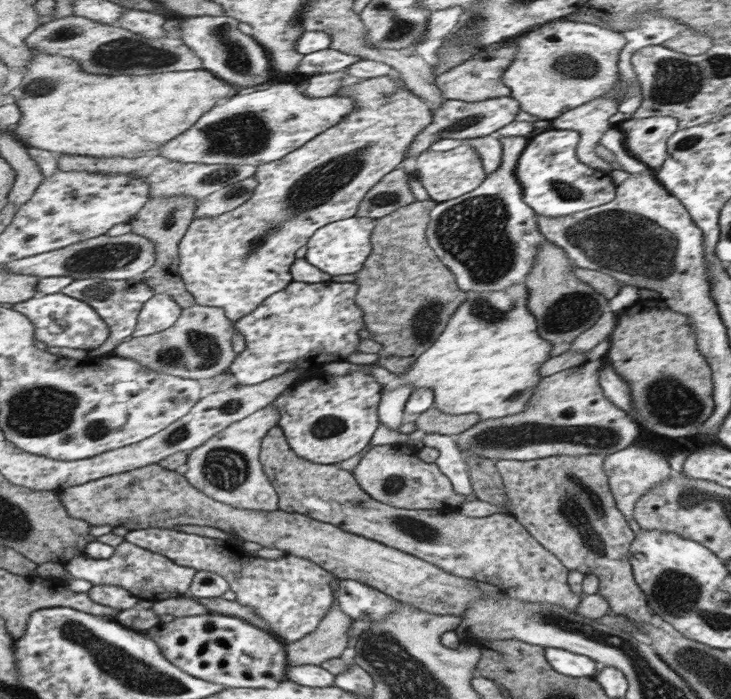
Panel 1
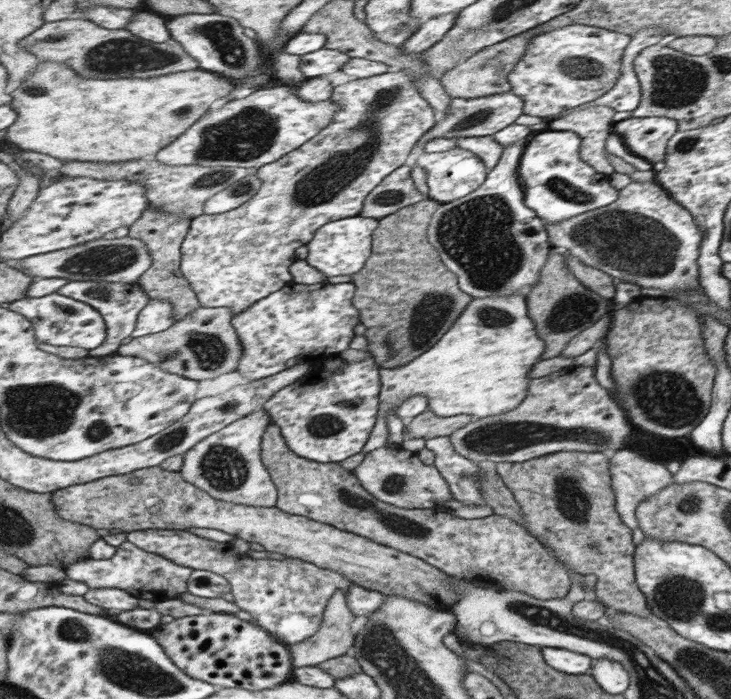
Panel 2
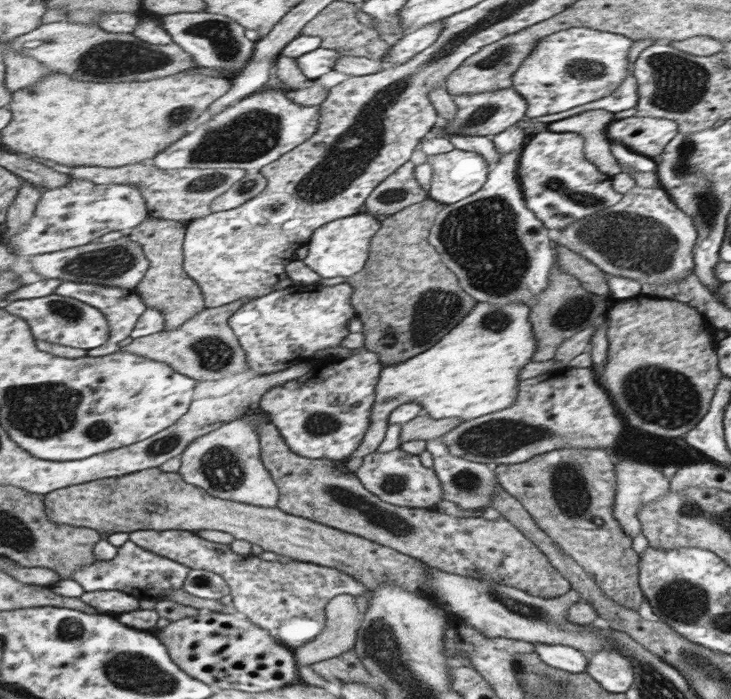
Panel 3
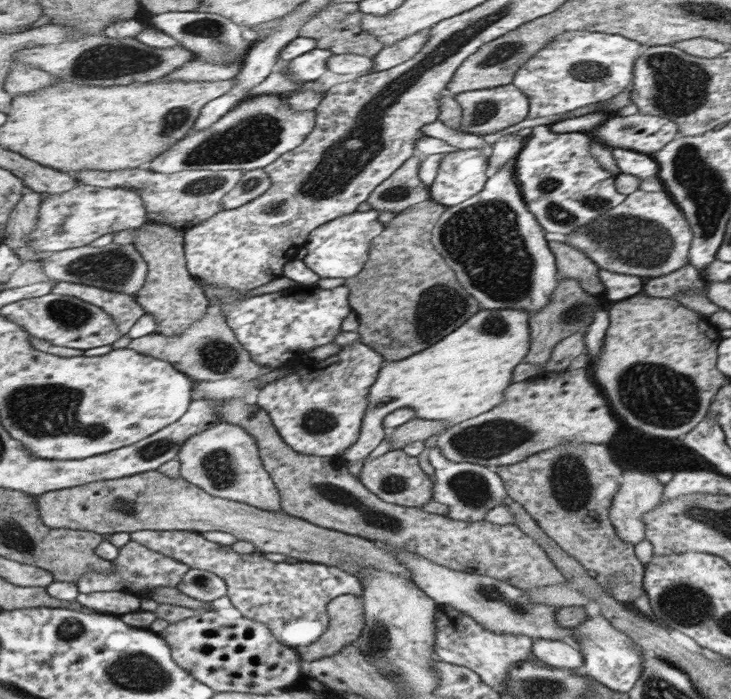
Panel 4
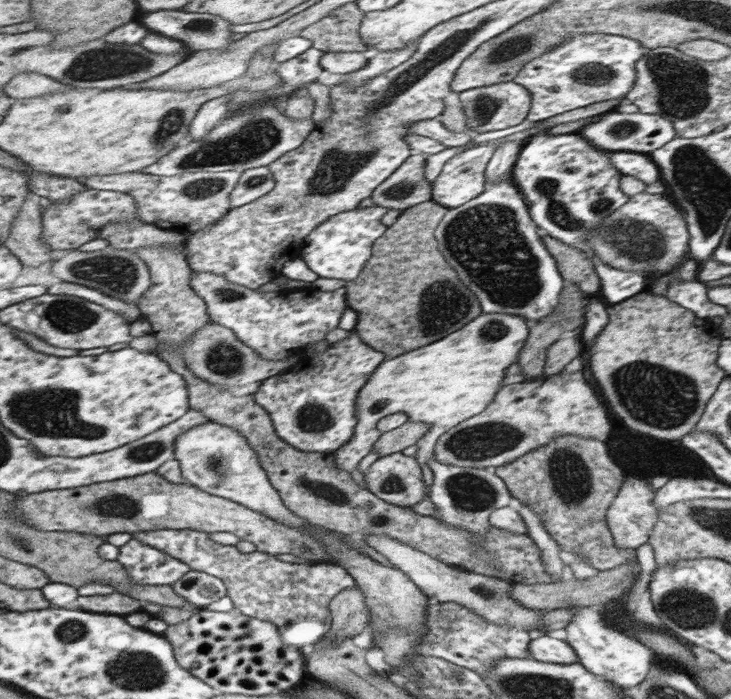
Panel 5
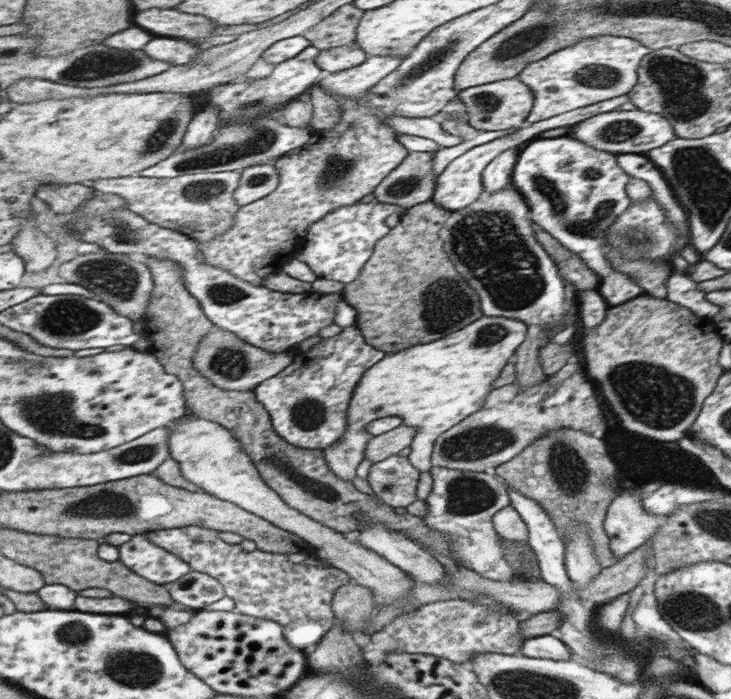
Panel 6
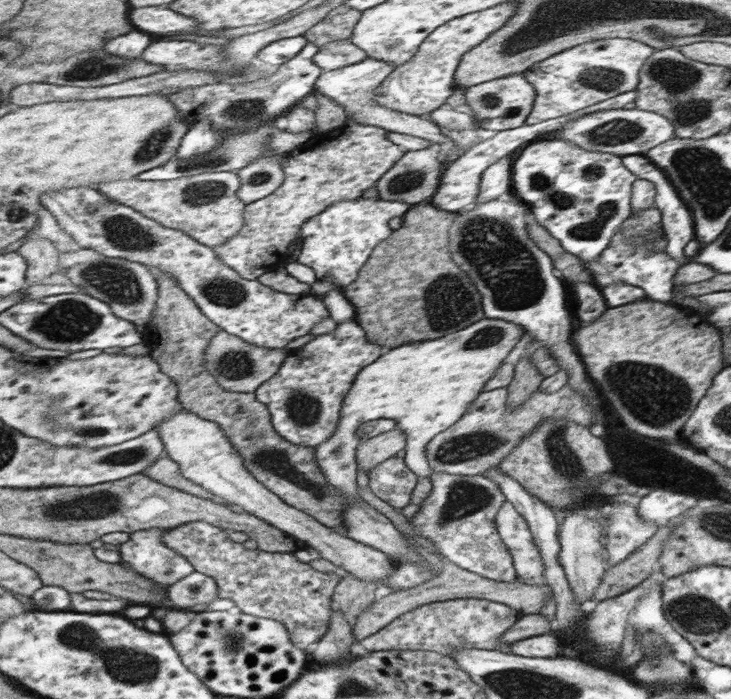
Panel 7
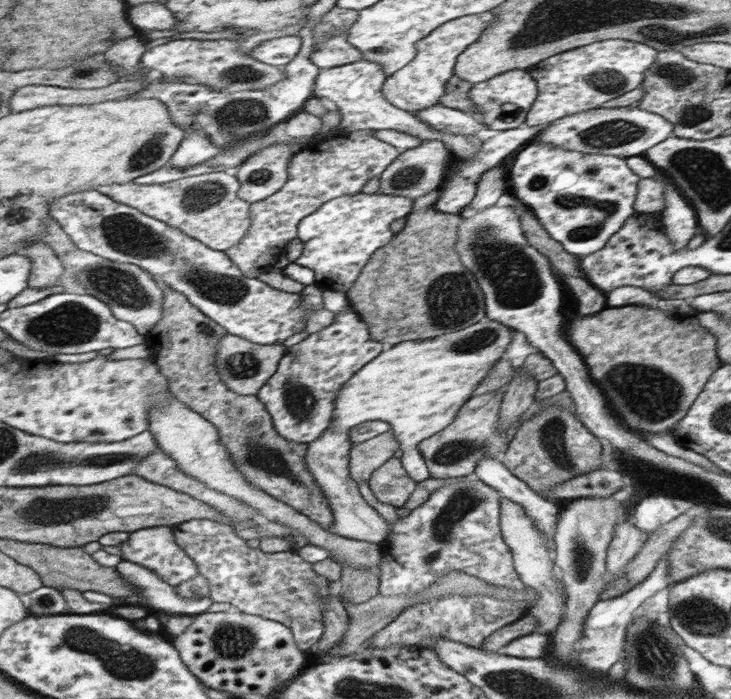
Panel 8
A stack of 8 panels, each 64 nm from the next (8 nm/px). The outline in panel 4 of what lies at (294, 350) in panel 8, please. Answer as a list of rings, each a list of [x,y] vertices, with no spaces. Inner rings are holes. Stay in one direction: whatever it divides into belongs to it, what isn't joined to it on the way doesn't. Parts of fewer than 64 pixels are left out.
[[[357,340],[342,346],[334,356],[314,362],[310,369],[272,381],[260,390],[256,404],[272,416],[277,431],[296,452],[340,457],[361,436],[369,392],[385,363],[382,353]]]

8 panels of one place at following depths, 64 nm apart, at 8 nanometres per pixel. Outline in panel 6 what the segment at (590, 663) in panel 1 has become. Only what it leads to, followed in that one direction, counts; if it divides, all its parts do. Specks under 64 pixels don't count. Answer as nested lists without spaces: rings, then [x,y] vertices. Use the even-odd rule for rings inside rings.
[[[552,635],[524,639],[520,654],[528,658],[548,660],[568,660],[574,657],[569,645]]]

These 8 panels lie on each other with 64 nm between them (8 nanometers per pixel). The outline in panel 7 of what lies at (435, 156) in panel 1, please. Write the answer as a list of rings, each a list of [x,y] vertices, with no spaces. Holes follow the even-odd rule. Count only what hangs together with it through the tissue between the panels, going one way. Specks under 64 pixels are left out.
[[[635,90],[625,92],[624,94],[614,96],[613,99],[606,99],[602,103],[593,104],[592,107],[581,108],[580,111],[571,112],[569,115],[550,118],[550,120],[536,122],[536,124],[528,124],[525,122],[518,128],[497,131],[494,137],[472,146],[469,151],[462,153],[460,158],[457,158],[447,166],[445,176],[441,180],[441,187],[437,188],[436,194],[432,196],[431,203],[439,209],[445,209],[446,211],[456,214],[471,208],[479,193],[482,173],[494,161],[497,161],[503,156],[515,153],[517,148],[521,148],[523,144],[527,145],[532,143],[534,140],[537,140],[542,133],[550,133],[561,126],[564,126],[567,122],[576,120],[579,116],[584,116],[585,114],[590,114],[592,112],[622,108],[623,106],[626,106],[628,102],[634,101],[636,96],[638,96],[638,93]]]

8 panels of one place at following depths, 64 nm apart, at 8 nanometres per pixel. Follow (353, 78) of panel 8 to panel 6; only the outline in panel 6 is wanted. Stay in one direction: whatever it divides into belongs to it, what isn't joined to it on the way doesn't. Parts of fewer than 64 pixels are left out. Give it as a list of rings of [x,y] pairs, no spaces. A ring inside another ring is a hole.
[[[368,56],[354,68],[329,73],[317,86],[325,88],[332,96],[340,95],[361,99],[379,80],[390,74],[402,62],[399,56]],[[393,114],[392,116],[385,116],[383,119],[392,128],[395,128],[400,135],[427,138],[438,143],[442,148],[450,148],[464,142],[463,137],[454,136],[452,133],[446,132],[435,117],[408,118]]]

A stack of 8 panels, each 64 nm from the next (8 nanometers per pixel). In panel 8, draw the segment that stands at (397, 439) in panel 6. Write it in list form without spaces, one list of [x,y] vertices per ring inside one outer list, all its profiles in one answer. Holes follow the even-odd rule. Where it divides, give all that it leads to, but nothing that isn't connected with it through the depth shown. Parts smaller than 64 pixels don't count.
[[[392,429],[370,440],[354,444],[349,452],[349,467],[353,479],[357,484],[361,480],[370,480],[373,472],[392,459],[400,446]]]

